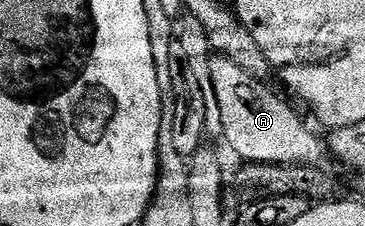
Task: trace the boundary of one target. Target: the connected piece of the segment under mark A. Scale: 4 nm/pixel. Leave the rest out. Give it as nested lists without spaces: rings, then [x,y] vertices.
[[[214,55],[211,59],[211,80],[212,85],[215,86],[215,96],[219,102],[219,114],[223,114],[223,140],[224,143],[229,143],[229,148],[237,156],[242,156],[240,159],[245,162],[252,162],[254,164],[312,164],[314,166],[320,165],[321,159],[326,159],[327,156],[327,144],[324,139],[321,140],[304,124],[303,121],[297,117],[297,112],[288,104],[285,100],[280,100],[271,89],[265,85],[264,79],[247,74],[247,70],[243,70],[243,66],[237,66],[235,62],[231,62],[225,56]]]

